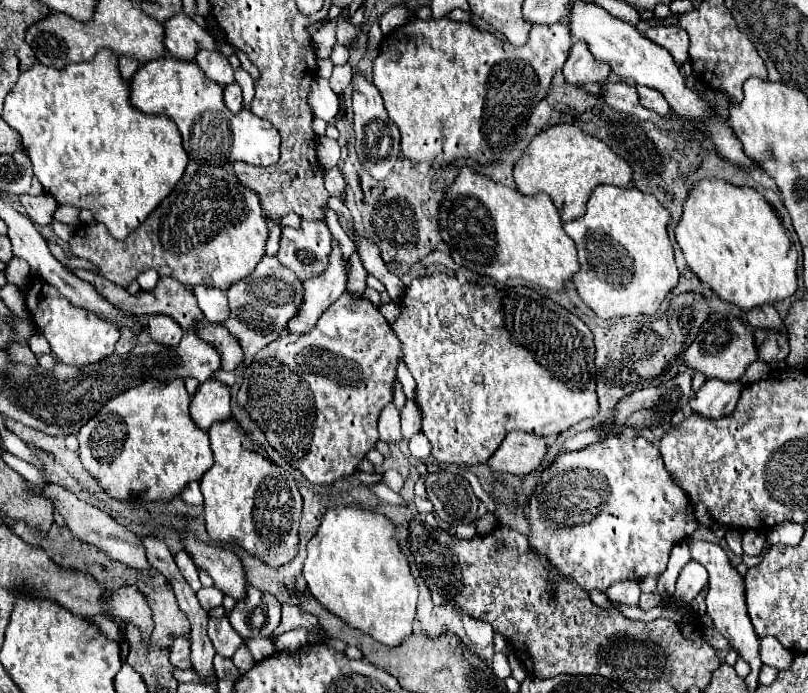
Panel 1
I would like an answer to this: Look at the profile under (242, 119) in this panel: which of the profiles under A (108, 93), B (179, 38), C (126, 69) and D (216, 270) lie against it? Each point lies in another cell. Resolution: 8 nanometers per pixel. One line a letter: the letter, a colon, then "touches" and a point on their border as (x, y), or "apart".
A: touches (159, 115)
B: touches (180, 59)
C: touches (134, 73)
D: touches (210, 164)

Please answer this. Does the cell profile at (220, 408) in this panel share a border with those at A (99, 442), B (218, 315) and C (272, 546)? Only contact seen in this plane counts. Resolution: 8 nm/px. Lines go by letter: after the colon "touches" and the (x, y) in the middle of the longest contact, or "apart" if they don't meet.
A: touches (191, 417)
B: apart
C: touches (218, 420)

